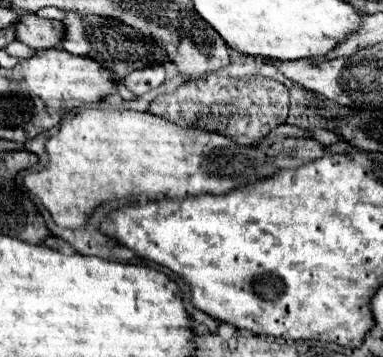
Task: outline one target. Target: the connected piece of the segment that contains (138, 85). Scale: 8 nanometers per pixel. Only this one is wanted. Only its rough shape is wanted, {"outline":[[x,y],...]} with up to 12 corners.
{"outline":[[165,66],[133,70],[123,82],[143,96],[161,86]]}

